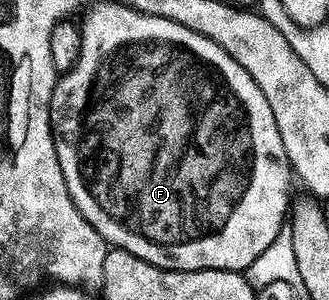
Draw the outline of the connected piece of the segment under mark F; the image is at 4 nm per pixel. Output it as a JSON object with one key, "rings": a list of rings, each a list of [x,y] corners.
{"rings":[[[183,25],[179,29],[80,29],[80,39],[82,39],[82,46],[78,49],[78,58],[75,59],[74,66],[63,77],[61,74],[55,80],[52,99],[50,100],[50,129],[54,133],[56,159],[60,163],[60,171],[64,171],[64,181],[68,183],[68,191],[72,195],[78,210],[94,224],[99,235],[105,239],[107,246],[124,249],[161,269],[183,269],[184,271],[232,269],[245,271],[269,247],[272,239],[276,239],[278,232],[284,228],[284,222],[288,217],[288,206],[292,201],[292,196],[290,197],[290,181],[292,182],[290,161],[286,157],[284,143],[280,139],[280,131],[276,127],[276,119],[272,115],[272,107],[268,107],[268,99],[264,99],[264,95],[260,91],[260,87],[256,87],[252,75],[248,75],[248,71],[244,71],[244,67],[240,67],[240,63],[236,63],[236,59],[232,59],[232,55],[228,55],[228,51],[224,51],[212,39],[208,39]]]}

